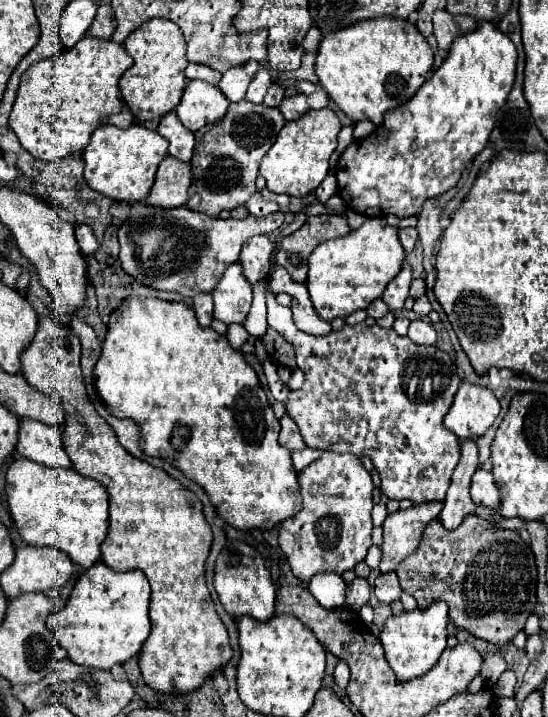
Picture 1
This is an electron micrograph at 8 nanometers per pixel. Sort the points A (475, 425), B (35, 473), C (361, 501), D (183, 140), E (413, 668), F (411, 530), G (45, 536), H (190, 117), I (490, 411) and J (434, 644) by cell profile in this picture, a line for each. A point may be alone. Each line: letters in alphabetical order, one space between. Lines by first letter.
A I
B G
C
D
E J
F
H

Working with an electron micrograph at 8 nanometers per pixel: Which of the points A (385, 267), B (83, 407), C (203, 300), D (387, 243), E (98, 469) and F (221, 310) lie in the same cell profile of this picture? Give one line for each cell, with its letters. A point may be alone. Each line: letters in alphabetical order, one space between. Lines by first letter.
A D
B E
C
F

